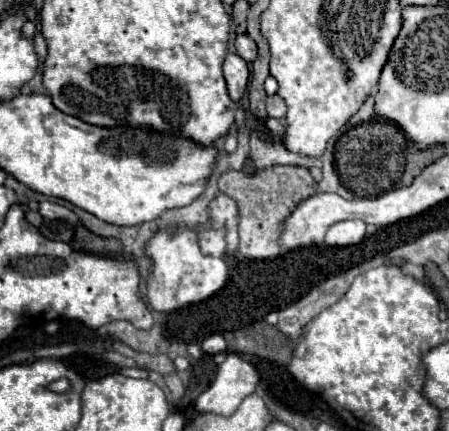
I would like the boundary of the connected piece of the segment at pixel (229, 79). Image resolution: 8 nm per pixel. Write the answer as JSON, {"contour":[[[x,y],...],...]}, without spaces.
{"contour":[[[228,53],[226,61],[224,61],[224,79],[228,83],[228,93],[230,93],[232,101],[240,101],[240,97],[244,95],[248,77],[250,77],[248,63],[240,55]]]}

